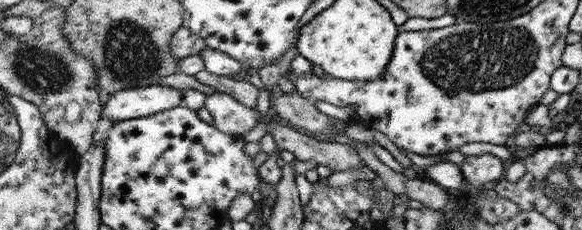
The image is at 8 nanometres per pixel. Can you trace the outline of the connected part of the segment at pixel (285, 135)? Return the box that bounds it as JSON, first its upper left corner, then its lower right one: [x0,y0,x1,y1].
[266,119,364,172]

